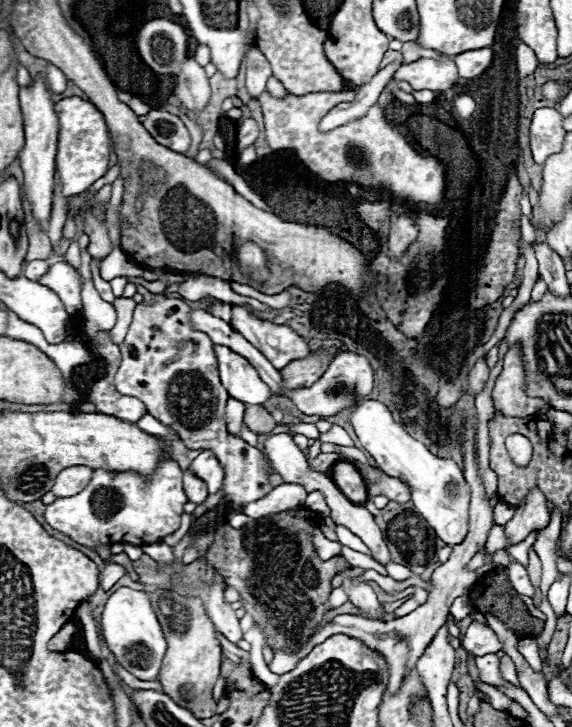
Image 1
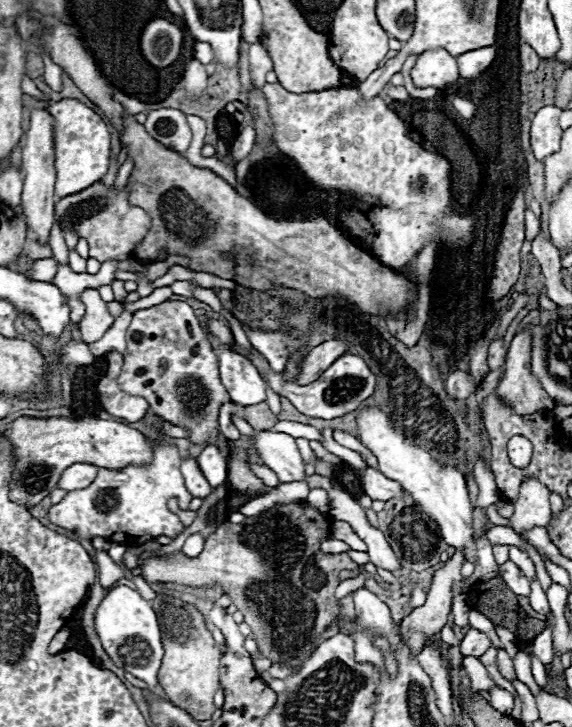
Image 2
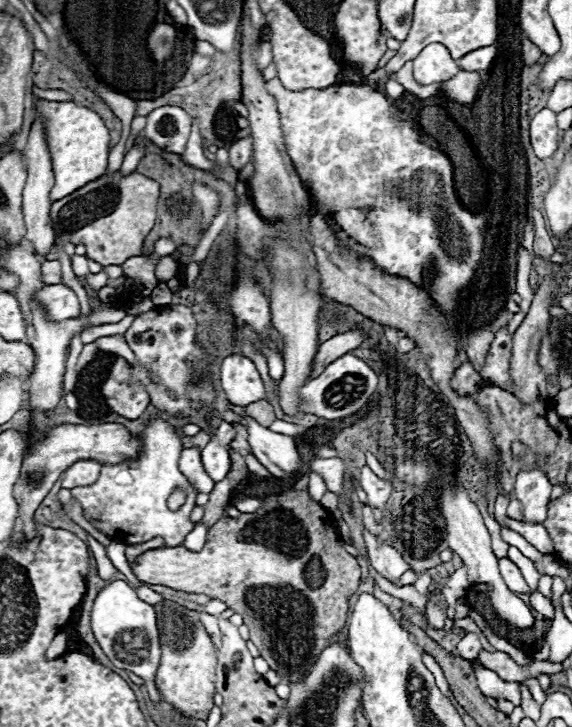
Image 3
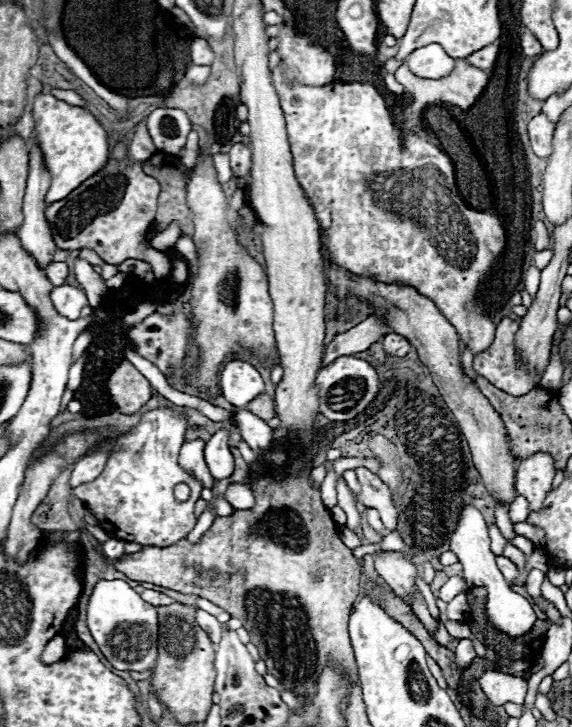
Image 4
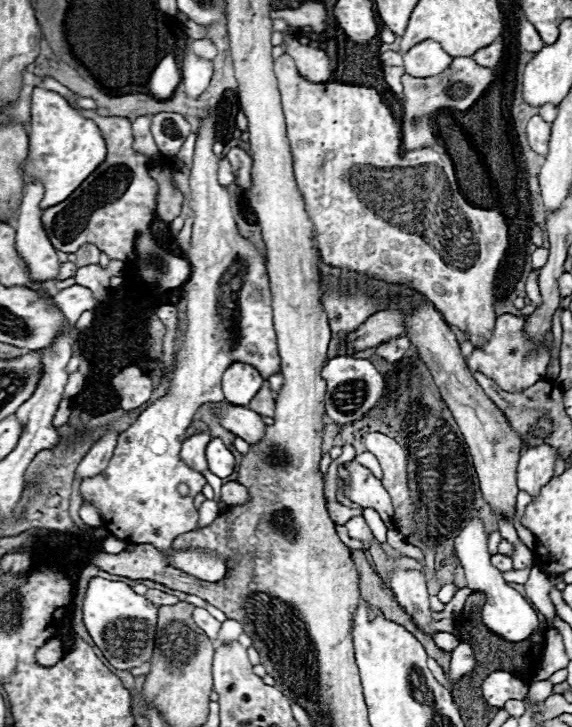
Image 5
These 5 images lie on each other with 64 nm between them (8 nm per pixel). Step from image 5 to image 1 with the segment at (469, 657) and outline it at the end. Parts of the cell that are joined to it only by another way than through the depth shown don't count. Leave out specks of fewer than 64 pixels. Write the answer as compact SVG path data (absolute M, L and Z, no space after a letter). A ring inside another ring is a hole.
M472 622L464 634L464 640L462 640L462 648L472 652L474 656L484 656L484 654L490 654L490 652L498 652L502 646L498 634L486 626L486 624L480 624L480 622Z

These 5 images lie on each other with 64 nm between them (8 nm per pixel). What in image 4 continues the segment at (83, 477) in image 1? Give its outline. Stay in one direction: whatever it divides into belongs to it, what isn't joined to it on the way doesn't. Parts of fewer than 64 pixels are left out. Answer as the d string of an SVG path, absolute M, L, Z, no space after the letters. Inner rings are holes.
M98 450L94 454L88 454L84 458L80 458L76 464L74 464L74 470L70 474L70 480L68 480L68 486L70 488L76 488L80 484L86 484L86 482L92 482L96 480L96 476L100 476L100 472L104 470L104 464L108 460L108 450Z

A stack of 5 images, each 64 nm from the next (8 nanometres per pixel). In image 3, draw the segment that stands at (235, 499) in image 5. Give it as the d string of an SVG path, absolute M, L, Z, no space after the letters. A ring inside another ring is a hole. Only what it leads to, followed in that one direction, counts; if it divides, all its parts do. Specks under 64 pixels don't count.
M236 498L234 506L244 514L254 514L262 506L262 502L258 498Z

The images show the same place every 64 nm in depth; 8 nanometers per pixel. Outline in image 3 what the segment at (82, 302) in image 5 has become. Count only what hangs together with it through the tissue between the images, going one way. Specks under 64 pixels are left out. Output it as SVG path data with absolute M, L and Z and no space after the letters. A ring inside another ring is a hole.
M60 284L44 286L34 292L34 300L40 302L40 306L46 310L46 316L50 322L62 322L68 318L76 318L80 304L76 294Z

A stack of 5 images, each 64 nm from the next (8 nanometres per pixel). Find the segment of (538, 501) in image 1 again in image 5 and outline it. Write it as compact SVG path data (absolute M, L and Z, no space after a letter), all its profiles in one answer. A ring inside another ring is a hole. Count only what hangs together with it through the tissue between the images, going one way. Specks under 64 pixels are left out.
M548 446L528 448L522 452L518 462L518 488L528 492L532 498L538 498L540 490L554 476L556 450Z

